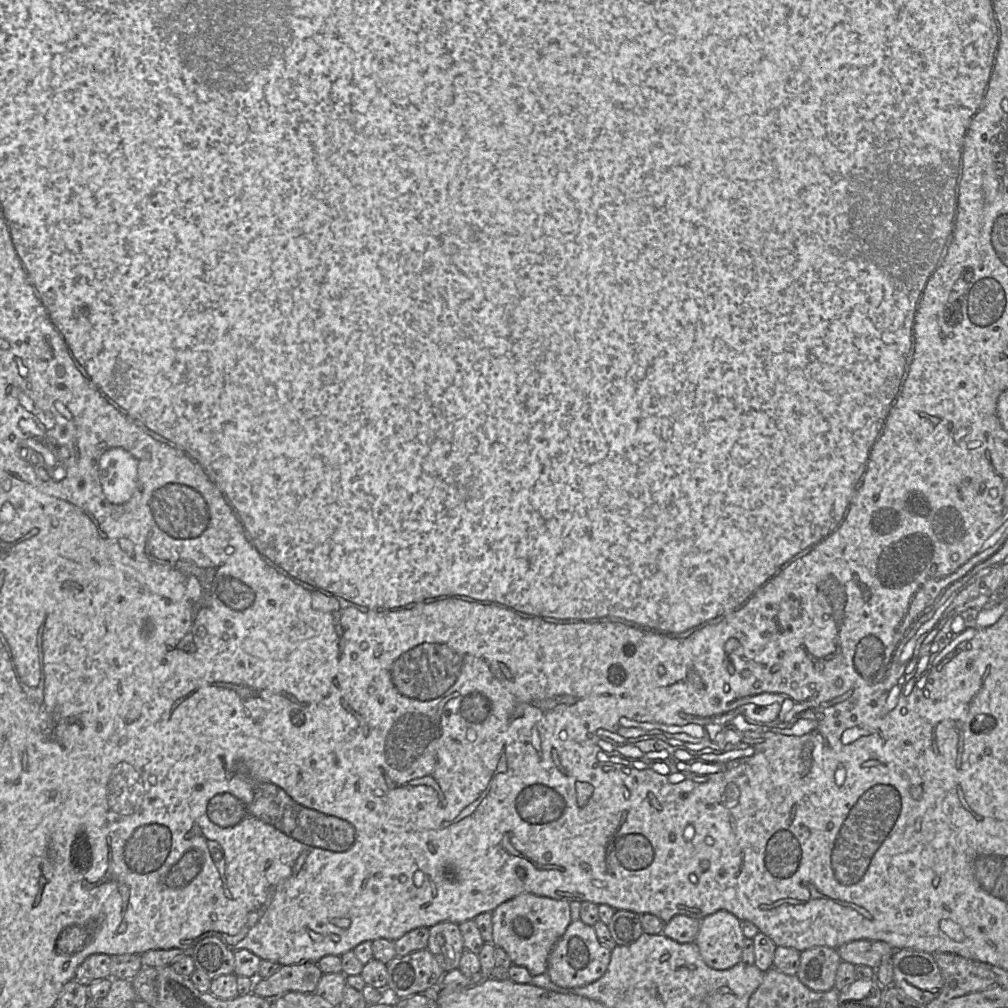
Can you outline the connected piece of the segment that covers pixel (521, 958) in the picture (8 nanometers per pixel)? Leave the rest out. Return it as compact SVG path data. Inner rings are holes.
M520 894L492 912L492 943L505 950L513 964L525 967L532 976L545 973L550 953L572 922L567 901L535 894Z

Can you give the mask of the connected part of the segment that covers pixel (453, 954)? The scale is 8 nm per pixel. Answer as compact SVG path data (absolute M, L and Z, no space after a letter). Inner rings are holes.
M439 922L429 927L427 949L446 972L458 968L464 943L459 924Z

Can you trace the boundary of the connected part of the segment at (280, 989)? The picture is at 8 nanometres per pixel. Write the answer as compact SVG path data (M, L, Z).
M316 963L282 965L269 978L255 979L252 993L269 1000L288 992L312 993L322 975Z

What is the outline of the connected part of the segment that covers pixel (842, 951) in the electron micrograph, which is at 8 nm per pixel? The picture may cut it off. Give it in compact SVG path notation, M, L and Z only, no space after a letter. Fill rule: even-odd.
M854 940L838 947L837 952L844 962L877 968L884 956L893 956L894 949L883 941Z

